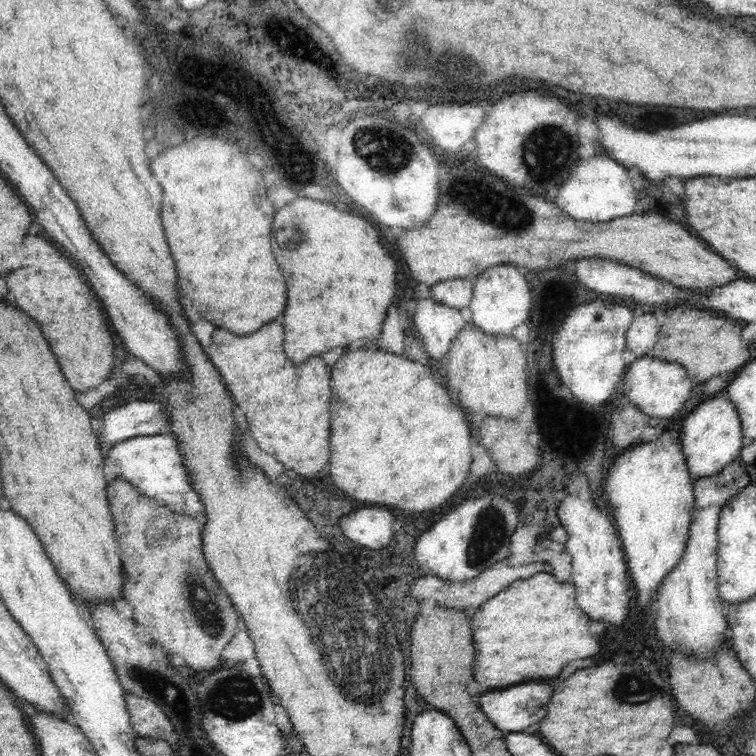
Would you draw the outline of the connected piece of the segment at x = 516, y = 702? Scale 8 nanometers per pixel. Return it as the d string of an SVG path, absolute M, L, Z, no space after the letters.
M530 682L530 684L518 684L518 686L510 686L506 690L498 690L498 692L486 692L480 695L477 700L479 710L486 715L486 718L495 727L504 734L512 732L522 732L528 726L532 726L534 722L540 722L546 716L546 706L552 698L552 688L546 682Z

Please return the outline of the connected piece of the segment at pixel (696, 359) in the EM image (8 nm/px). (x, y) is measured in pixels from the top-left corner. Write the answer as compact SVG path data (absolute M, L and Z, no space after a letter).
M684 304L674 305L672 310L666 312L666 317L667 319L659 328L656 344L647 355L666 362L677 362L685 368L688 378L693 380L694 383L704 383L706 380L714 378L714 376L720 376L720 374L735 373L753 358L752 349L740 336L740 330L743 327L740 324L736 324L736 322L732 322L732 320L724 320L726 317L718 317L710 311L704 311Z

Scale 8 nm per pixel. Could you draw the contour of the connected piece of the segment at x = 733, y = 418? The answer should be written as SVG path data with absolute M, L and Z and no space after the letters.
M725 391L700 402L695 410L683 420L679 437L681 451L689 475L694 481L698 478L706 478L706 476L722 472L725 466L739 458L741 448L745 442L736 407L730 403Z

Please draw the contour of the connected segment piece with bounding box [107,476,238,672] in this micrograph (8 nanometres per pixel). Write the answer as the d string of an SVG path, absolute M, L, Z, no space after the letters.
M121 476L108 483L107 495L123 564L123 597L134 607L132 620L146 627L151 642L158 642L181 668L216 671L224 660L222 650L238 632L238 616L204 562L201 518L182 515L142 496Z

